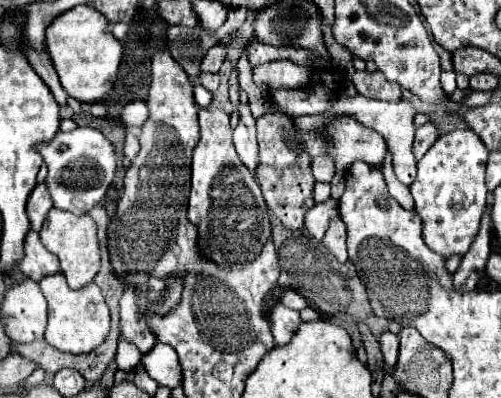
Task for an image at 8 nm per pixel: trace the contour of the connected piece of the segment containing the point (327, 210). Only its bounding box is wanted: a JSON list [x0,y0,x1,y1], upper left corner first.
[306,198,338,240]

